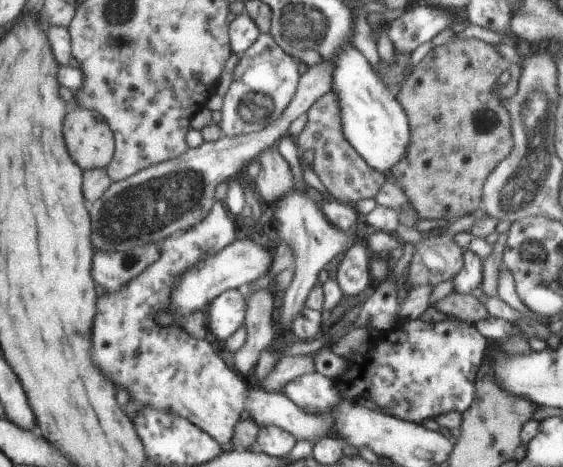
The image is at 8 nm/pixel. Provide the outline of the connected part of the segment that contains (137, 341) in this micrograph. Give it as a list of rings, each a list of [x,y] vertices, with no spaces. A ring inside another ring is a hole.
[[[216,202],[210,214],[193,229],[169,237],[161,243],[161,258],[140,277],[130,284],[126,284],[118,292],[106,292],[98,300],[98,316],[94,322],[94,358],[98,358],[98,366],[106,370],[106,376],[120,388],[126,388],[132,396],[132,401],[145,406],[154,406],[162,410],[170,410],[182,418],[205,431],[210,438],[218,443],[226,444],[232,436],[232,428],[236,420],[240,418],[240,412],[244,408],[244,394],[246,386],[242,378],[238,378],[236,372],[232,372],[222,358],[212,350],[212,346],[206,340],[198,340],[190,336],[182,326],[171,324],[160,326],[156,322],[156,316],[160,312],[170,313],[172,306],[172,292],[186,270],[197,266],[198,262],[210,258],[225,249],[233,242],[234,226],[225,212],[224,204]]]

